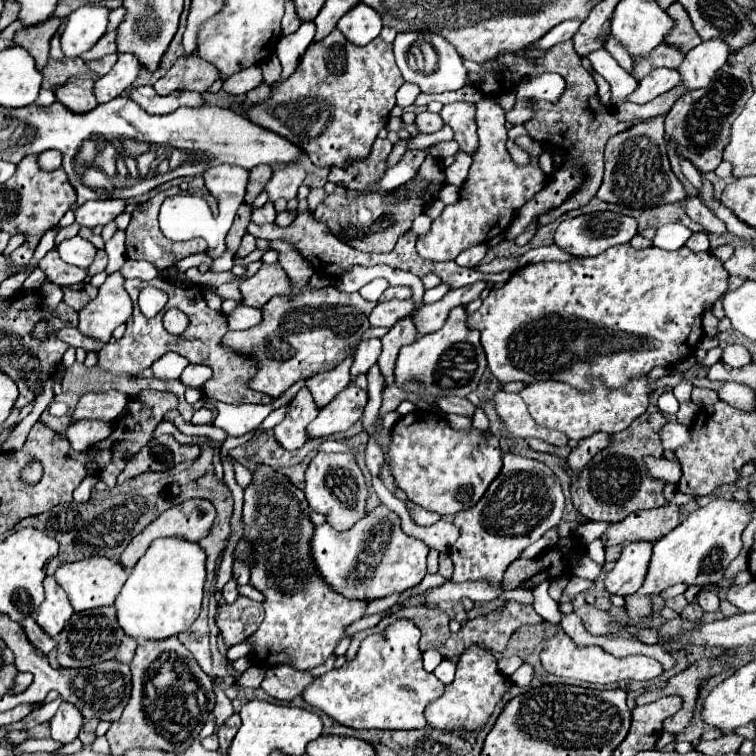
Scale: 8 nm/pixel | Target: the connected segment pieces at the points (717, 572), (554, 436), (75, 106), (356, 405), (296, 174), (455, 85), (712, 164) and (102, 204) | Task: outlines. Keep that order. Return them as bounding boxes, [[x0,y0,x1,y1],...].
[[625,497,755,643],[493,389,569,447],[55,79,97,113],[309,383,367,437],[265,163,305,201],[393,33,469,93],[665,51,751,173],[75,199,125,227]]

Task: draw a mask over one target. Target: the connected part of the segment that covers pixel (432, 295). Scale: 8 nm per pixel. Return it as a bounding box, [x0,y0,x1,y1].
[425,283,449,303]

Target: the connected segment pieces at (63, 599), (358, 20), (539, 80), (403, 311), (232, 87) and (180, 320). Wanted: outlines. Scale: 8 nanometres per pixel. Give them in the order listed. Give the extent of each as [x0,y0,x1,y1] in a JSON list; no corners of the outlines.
[[35,575,73,637],[337,3,381,45],[517,73,565,101],[369,299,415,327],[223,65,263,95],[163,309,187,335]]

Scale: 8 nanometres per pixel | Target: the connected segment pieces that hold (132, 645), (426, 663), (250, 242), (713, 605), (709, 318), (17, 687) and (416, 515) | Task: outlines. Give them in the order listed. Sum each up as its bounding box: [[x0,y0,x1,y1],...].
[[117,635,137,663],[423,649,443,672],[237,233,257,259],[697,591,719,611],[703,311,720,337],[9,672,33,695],[413,507,441,525]]

